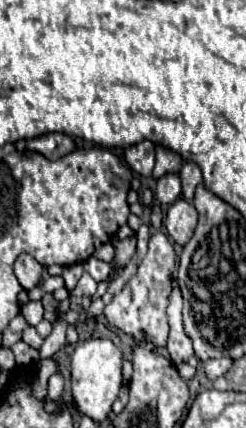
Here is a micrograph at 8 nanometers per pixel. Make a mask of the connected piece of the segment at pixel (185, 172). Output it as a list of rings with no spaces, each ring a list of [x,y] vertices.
[[[185,160],[183,166],[181,166],[179,176],[181,176],[181,182],[183,182],[183,198],[191,202],[197,184],[203,180],[201,168],[197,168],[197,164],[193,164],[191,160]]]

